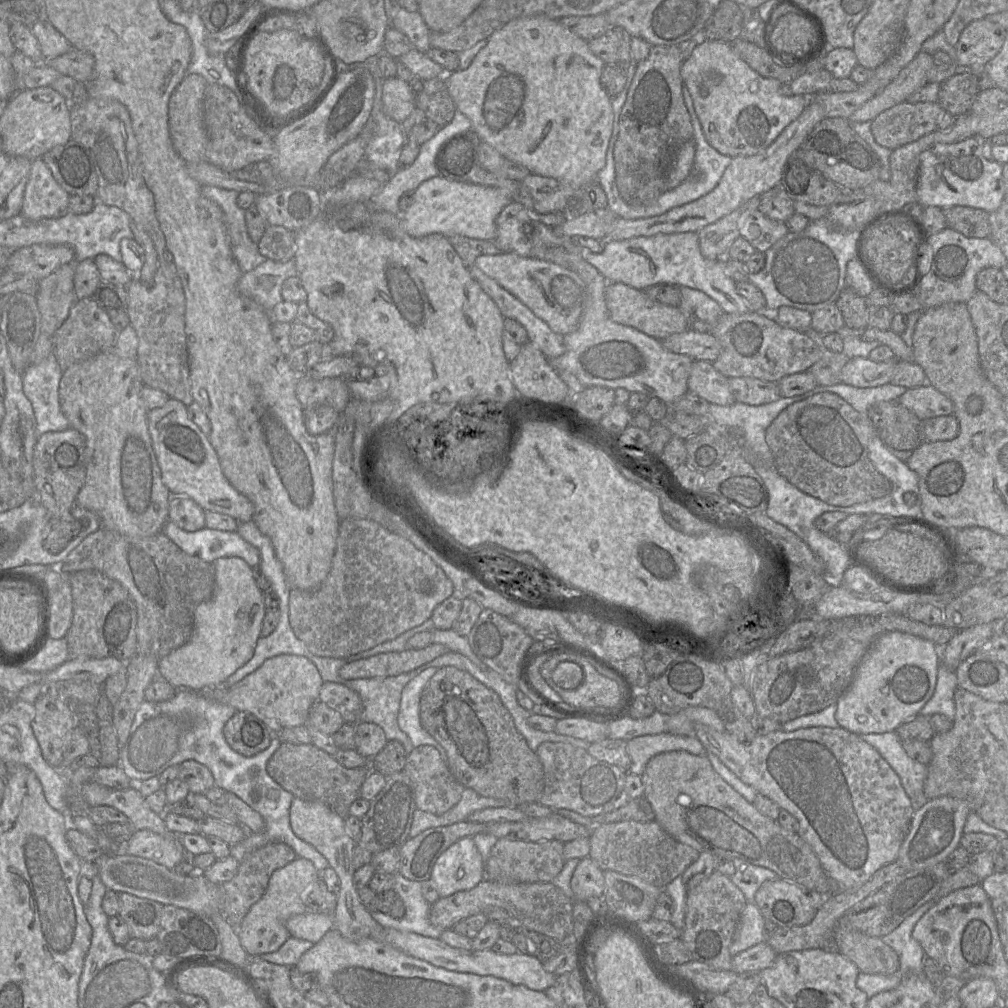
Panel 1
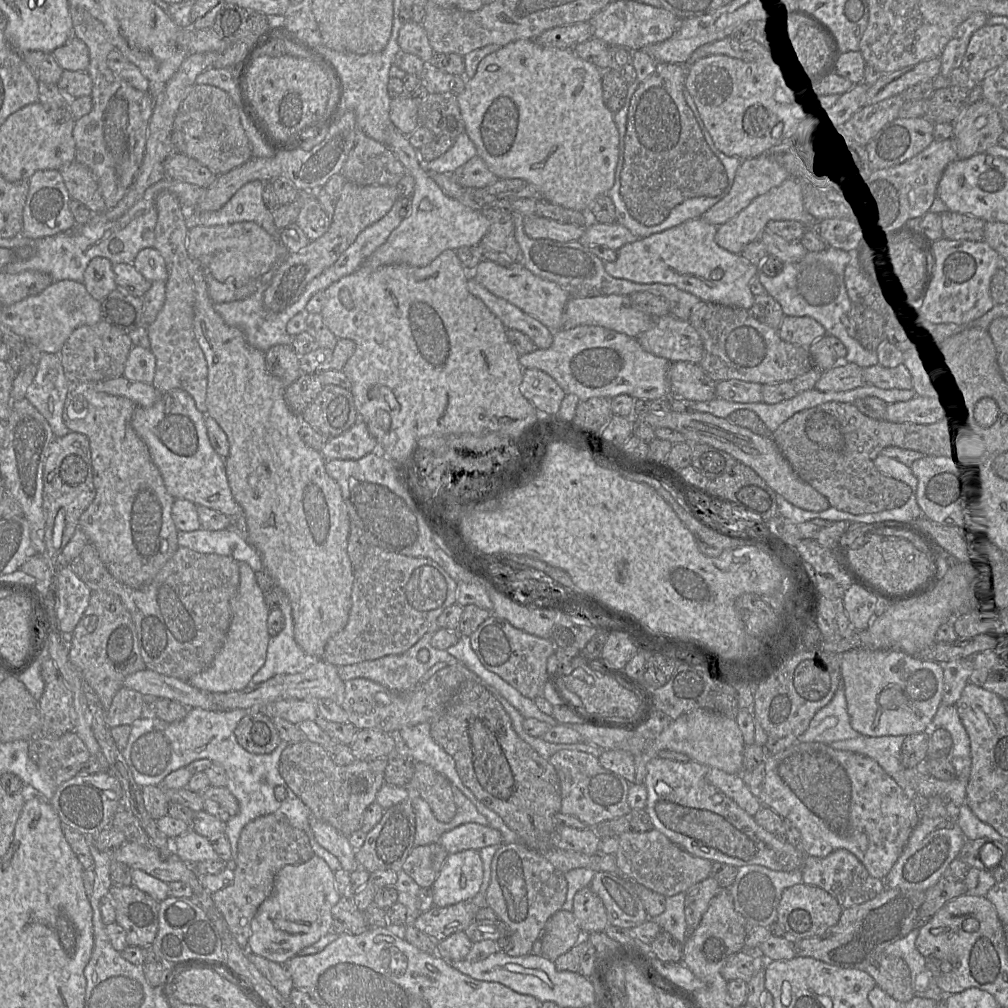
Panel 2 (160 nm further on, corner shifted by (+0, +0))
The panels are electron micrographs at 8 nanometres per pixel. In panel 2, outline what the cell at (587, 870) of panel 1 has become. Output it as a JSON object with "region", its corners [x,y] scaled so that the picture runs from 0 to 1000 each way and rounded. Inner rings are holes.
{"region":[[[585,880],[578,881],[570,887],[567,906],[578,929],[587,925],[598,925],[604,916],[597,893]]]}

